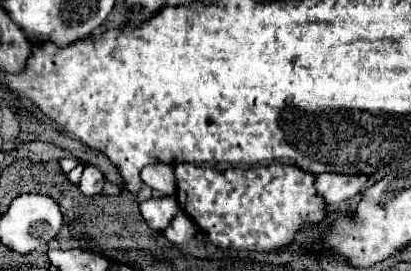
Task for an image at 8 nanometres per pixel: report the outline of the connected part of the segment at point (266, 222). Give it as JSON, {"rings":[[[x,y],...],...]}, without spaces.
{"rings":[[[179,163],[175,167],[177,177],[177,201],[181,209],[195,221],[211,243],[233,249],[257,249],[273,251],[293,243],[295,231],[305,223],[321,223],[325,217],[325,201],[315,195],[315,174],[307,173],[293,164],[271,163],[259,167],[229,167],[225,171],[213,167],[197,167],[191,163]]]}

